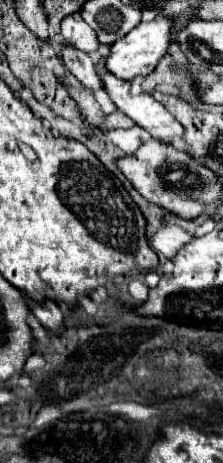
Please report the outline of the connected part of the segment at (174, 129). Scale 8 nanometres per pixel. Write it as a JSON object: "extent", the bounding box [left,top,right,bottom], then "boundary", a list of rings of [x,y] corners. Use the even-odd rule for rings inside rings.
{"extent":[96,58,184,144],"boundary":[[[100,58],[96,68],[102,70],[102,74],[100,74],[102,86],[108,92],[110,100],[118,106],[118,110],[122,110],[140,128],[148,130],[152,134],[152,138],[156,138],[164,144],[172,144],[174,140],[184,136],[182,124],[176,122],[176,118],[172,114],[168,114],[168,110],[162,102],[156,102],[150,94],[132,96],[130,94],[130,82],[112,76],[104,68],[104,62],[106,62],[106,58]]]}

